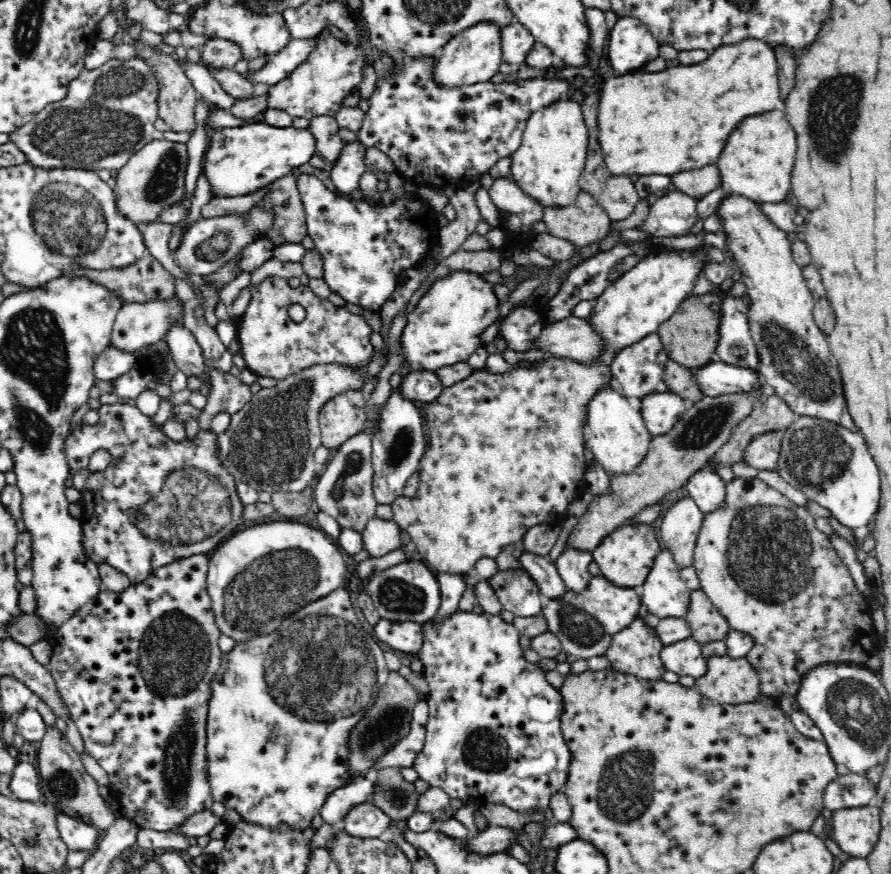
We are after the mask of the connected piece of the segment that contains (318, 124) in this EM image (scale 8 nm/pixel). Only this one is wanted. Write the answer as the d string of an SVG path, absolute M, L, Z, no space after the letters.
M315 116L309 120L309 128L316 139L317 154L334 163L344 143L338 135L339 124L336 119L331 116Z

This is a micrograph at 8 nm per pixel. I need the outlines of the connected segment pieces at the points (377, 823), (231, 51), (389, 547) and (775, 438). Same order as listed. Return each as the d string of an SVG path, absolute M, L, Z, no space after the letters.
M372 802L354 804L344 816L341 828L350 836L378 838L391 825L390 817Z
M222 38L209 39L200 47L201 63L204 67L228 68L234 70L239 60L243 60L242 48L238 43Z
M378 517L371 518L366 524L366 529L361 533L364 548L370 557L381 557L389 552L399 550L403 545L401 540L402 530L392 520Z
M770 431L750 440L743 452L743 462L758 471L775 471L783 442L782 431Z

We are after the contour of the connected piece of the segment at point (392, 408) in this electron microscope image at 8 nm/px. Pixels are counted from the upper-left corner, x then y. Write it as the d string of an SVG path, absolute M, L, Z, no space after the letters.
M403 360L403 362L400 365L400 368L391 375L389 382L390 382L390 387L391 387L391 393L390 393L390 398L388 398L387 403L385 404L385 412L381 414L381 420L380 422L378 422L378 424L380 424L380 427L378 428L378 431L376 433L373 434L372 437L372 465L373 465L373 493L375 496L375 499L378 501L378 504L390 504L391 502L394 502L394 500L396 500L396 498L398 498L400 495L403 494L403 490L405 487L406 482L408 481L408 478L410 478L410 476L414 476L414 473L417 471L417 469L419 468L419 463L421 462L421 459L423 458L426 450L425 448L425 436L423 434L422 431L422 425L421 425L421 412L419 412L419 410L416 408L415 404L413 404L412 401L410 400L405 400L402 397L402 393L400 393L400 384L402 382L402 375L401 375L401 371L400 369L402 368L402 365L405 363L406 361Z

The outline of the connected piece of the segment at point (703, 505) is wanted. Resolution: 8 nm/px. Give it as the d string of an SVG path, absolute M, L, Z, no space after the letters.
M700 469L690 476L686 483L686 490L700 507L700 511L706 514L725 504L725 484L726 482L718 474Z

